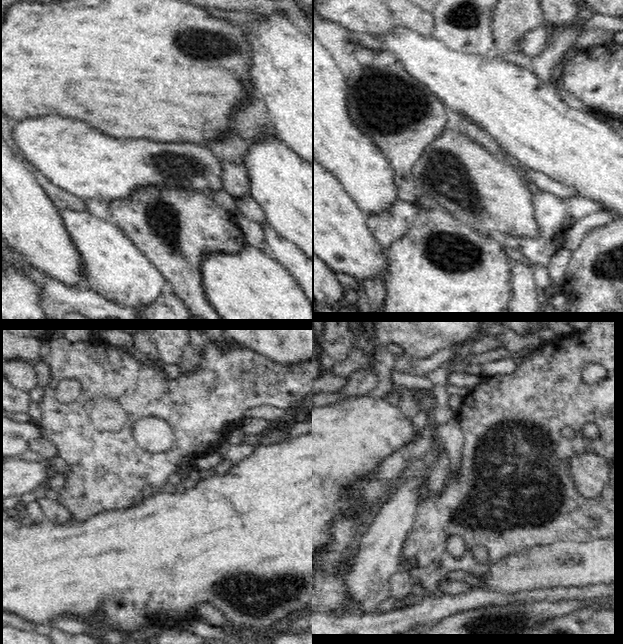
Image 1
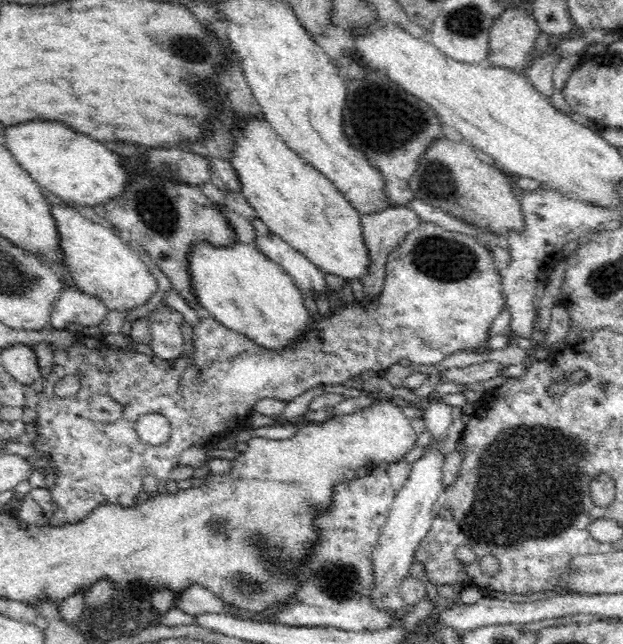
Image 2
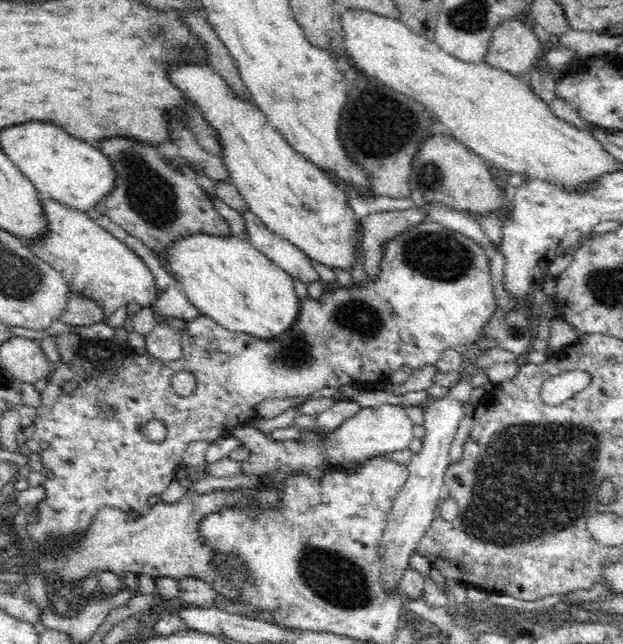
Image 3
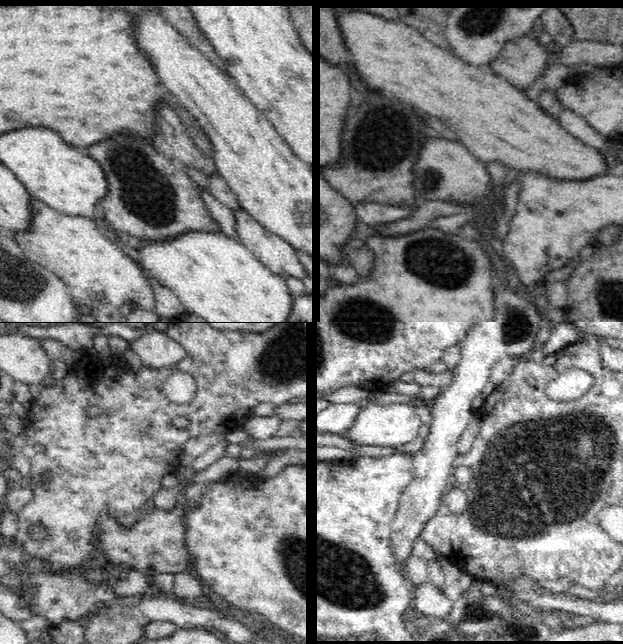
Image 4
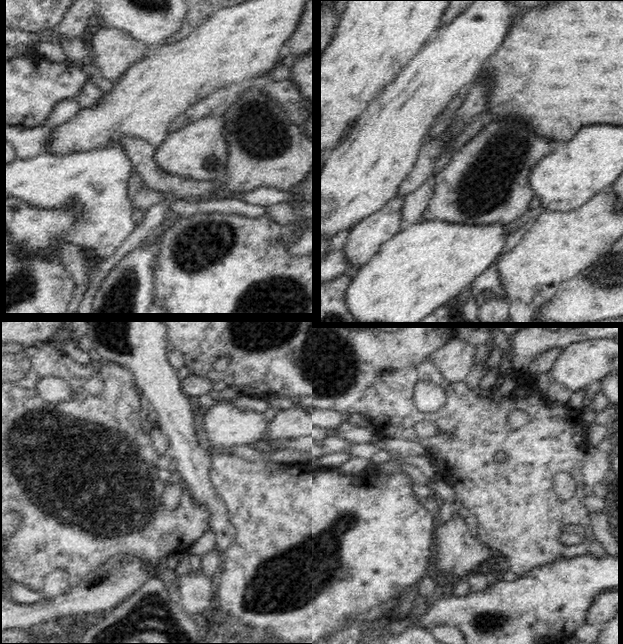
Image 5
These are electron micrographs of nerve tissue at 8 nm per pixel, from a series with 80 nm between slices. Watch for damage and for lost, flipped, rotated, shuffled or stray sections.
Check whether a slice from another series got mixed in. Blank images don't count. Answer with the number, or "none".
none

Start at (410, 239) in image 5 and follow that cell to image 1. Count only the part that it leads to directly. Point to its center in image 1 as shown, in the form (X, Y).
(256, 298)

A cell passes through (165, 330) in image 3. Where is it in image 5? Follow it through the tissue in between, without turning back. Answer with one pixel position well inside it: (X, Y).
(453, 360)

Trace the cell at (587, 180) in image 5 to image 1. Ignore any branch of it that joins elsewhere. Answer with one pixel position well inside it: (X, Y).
(74, 158)

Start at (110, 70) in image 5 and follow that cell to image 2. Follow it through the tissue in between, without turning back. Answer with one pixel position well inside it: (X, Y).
(513, 38)

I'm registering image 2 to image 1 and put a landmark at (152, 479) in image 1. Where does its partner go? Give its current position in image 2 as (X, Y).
(150, 472)

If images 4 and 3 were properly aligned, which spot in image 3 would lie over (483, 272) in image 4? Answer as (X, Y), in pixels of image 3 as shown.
(475, 265)

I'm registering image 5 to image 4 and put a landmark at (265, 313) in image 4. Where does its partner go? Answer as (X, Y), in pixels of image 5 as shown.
(366, 309)

